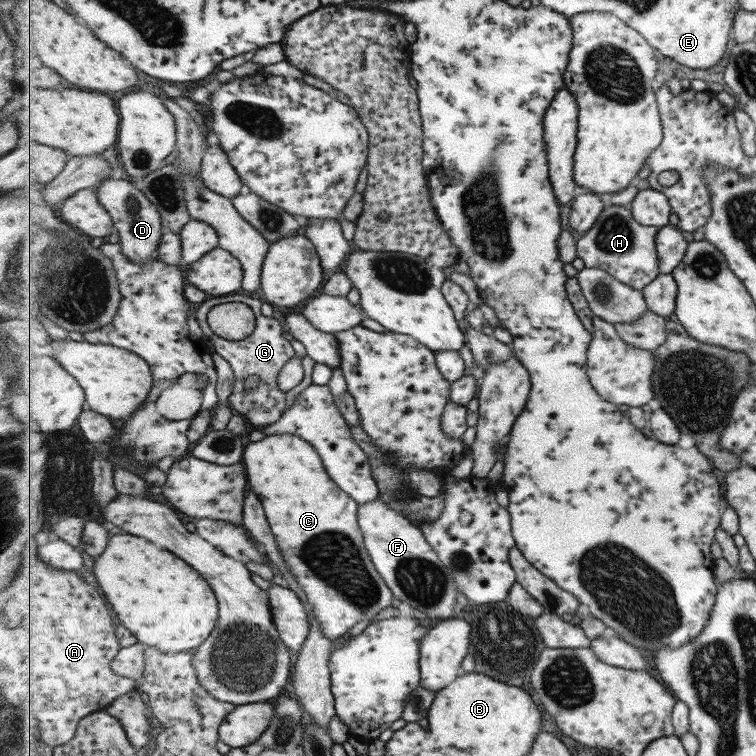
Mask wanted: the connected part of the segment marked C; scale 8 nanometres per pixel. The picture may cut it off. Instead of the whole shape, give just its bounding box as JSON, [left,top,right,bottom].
[243,433,395,641]

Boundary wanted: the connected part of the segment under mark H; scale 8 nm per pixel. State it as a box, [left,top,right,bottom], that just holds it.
[578,206,662,290]

